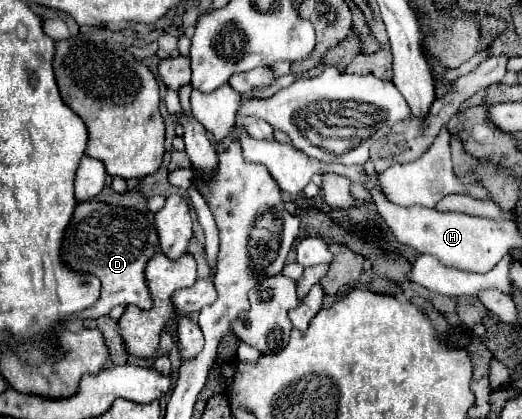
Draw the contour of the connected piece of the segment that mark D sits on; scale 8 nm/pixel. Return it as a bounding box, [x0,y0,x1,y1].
[62,202,158,324]

